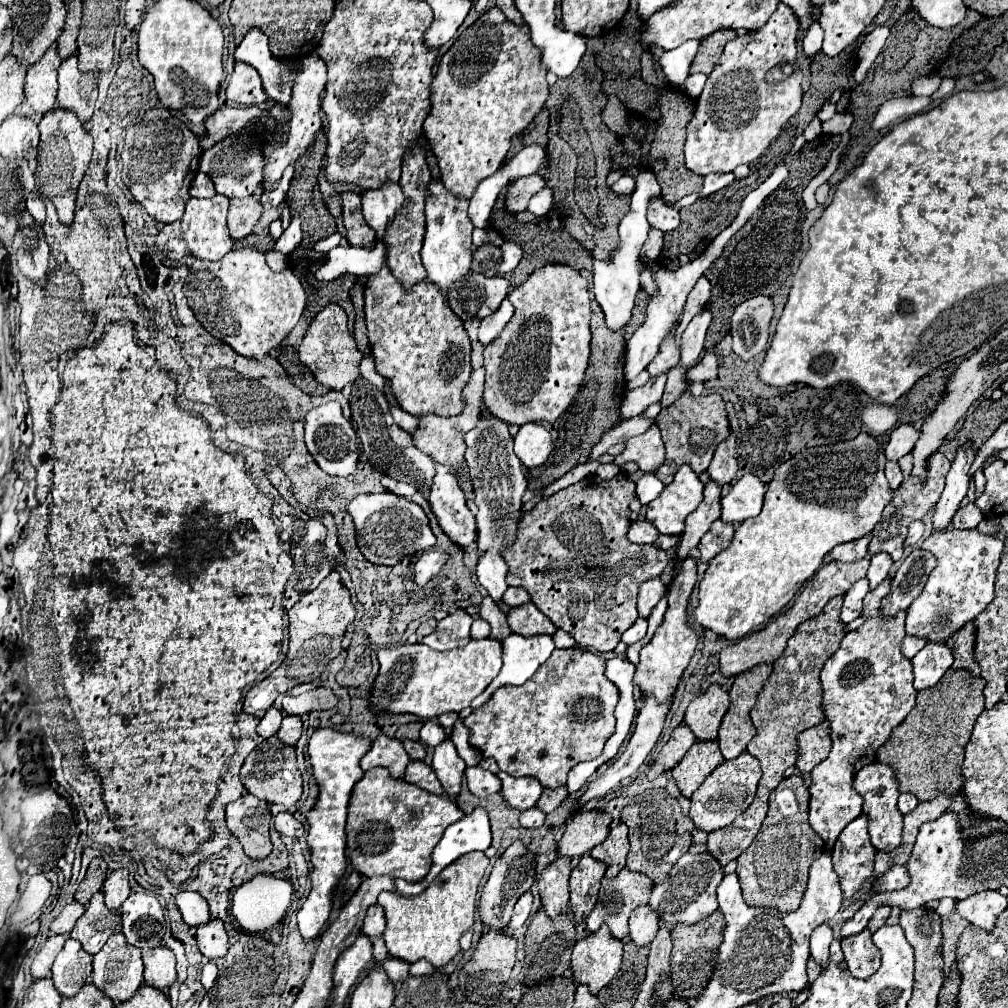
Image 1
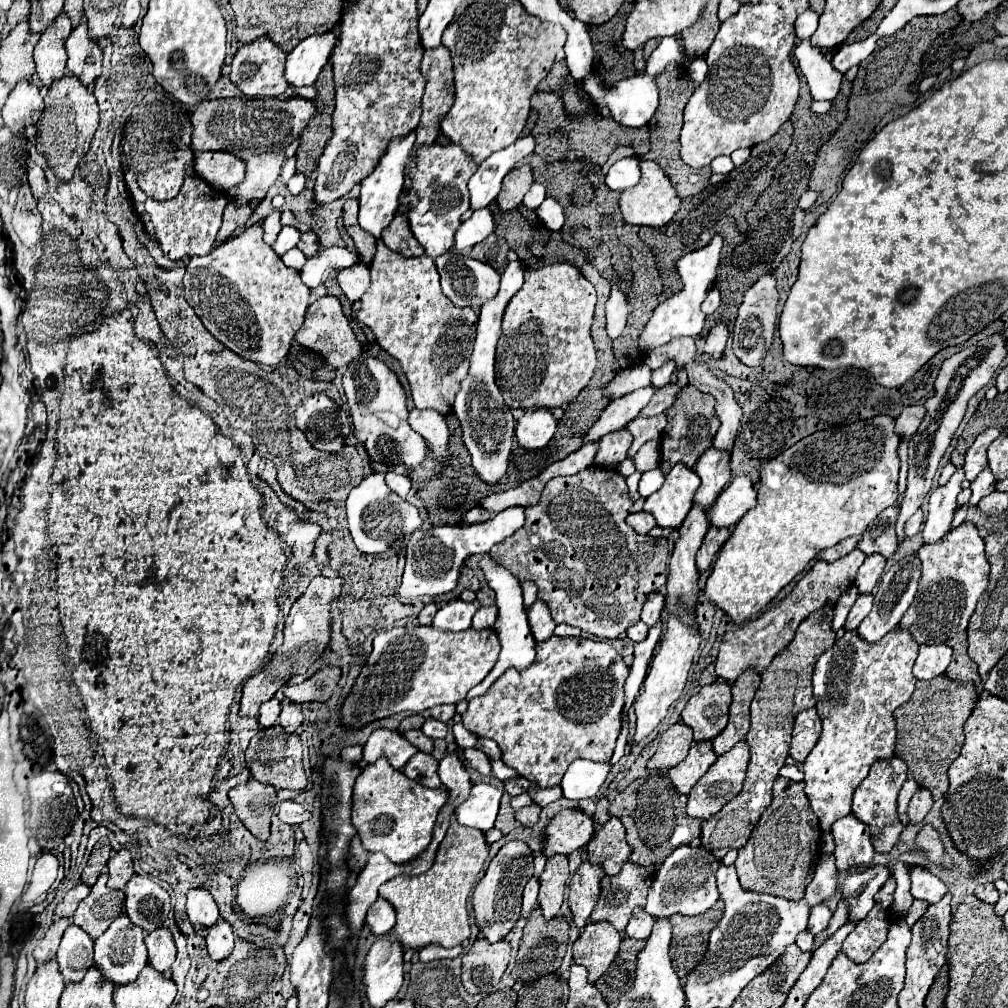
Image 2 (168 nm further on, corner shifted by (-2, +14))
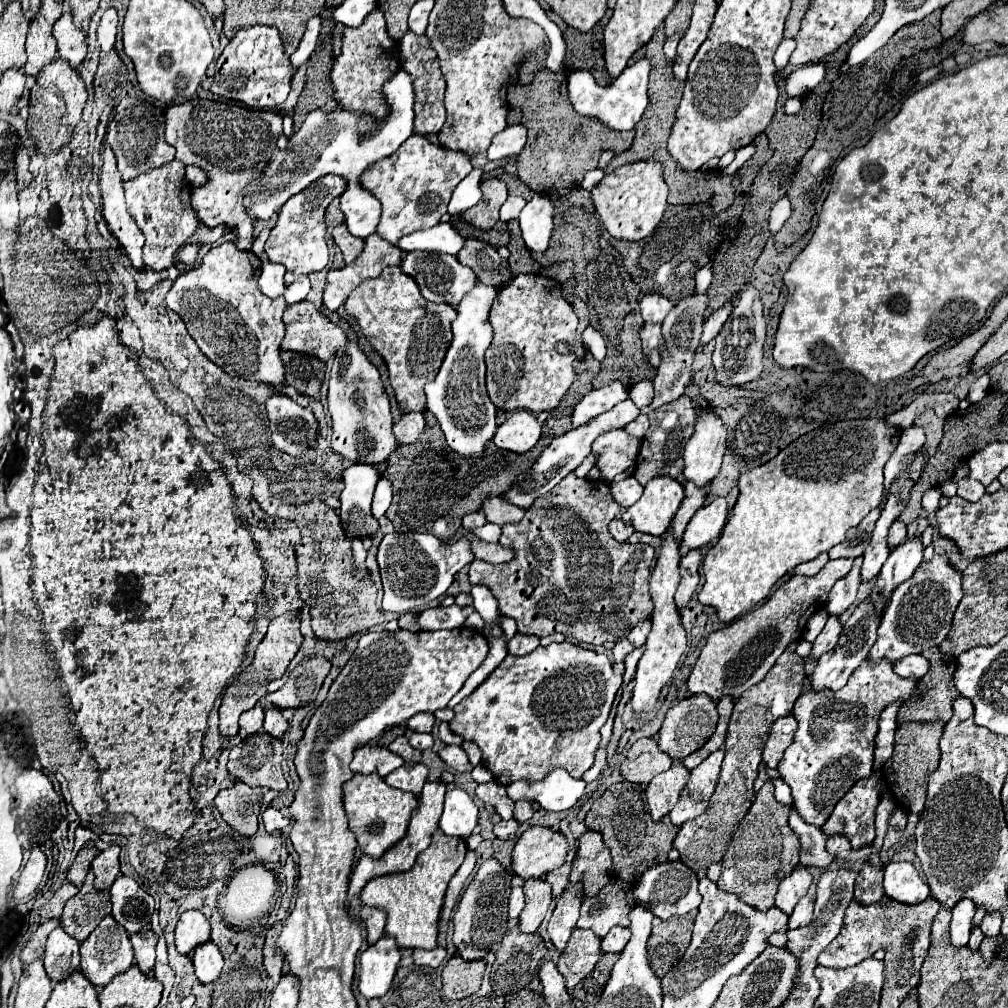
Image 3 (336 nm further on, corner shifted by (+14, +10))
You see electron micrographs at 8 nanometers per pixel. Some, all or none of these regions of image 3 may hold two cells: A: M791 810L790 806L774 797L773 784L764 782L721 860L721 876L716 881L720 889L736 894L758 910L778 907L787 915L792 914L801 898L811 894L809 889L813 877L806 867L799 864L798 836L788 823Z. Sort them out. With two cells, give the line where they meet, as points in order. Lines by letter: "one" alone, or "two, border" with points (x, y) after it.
A: two, border (798, 863), (779, 884), (774, 899), (775, 906)

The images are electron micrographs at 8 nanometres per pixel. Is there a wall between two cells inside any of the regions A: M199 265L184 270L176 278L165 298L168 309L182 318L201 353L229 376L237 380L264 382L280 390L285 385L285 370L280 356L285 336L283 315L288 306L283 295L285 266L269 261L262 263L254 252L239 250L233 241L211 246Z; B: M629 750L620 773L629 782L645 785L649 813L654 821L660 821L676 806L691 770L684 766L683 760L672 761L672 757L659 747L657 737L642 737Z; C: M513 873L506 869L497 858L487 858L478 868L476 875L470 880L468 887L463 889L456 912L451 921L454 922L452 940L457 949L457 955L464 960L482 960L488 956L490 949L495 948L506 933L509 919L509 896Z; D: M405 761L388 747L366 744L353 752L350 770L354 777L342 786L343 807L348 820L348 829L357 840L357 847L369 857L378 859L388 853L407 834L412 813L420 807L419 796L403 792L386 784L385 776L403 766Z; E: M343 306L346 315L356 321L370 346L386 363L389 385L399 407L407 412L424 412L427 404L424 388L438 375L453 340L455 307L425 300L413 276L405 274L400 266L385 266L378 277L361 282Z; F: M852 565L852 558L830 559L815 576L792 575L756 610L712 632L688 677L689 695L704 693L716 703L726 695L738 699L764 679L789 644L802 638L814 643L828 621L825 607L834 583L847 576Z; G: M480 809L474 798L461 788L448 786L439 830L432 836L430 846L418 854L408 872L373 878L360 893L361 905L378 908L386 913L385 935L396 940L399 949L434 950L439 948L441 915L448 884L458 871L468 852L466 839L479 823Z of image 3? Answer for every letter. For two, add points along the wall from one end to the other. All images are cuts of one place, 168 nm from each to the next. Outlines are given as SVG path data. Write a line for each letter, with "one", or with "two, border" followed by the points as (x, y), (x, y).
A: two, border (263, 263), (260, 266), (257, 286), (265, 295), (270, 297), (283, 295)
B: two, border (673, 761), (669, 768), (658, 773), (645, 785)
C: one
D: two, border (355, 773), (365, 774), (375, 771), (383, 778)
E: one
F: two, border (824, 608), (820, 608), (806, 622), (802, 633), (803, 637)
G: two, border (439, 830), (441, 829), (446, 834), (460, 837), (464, 841)

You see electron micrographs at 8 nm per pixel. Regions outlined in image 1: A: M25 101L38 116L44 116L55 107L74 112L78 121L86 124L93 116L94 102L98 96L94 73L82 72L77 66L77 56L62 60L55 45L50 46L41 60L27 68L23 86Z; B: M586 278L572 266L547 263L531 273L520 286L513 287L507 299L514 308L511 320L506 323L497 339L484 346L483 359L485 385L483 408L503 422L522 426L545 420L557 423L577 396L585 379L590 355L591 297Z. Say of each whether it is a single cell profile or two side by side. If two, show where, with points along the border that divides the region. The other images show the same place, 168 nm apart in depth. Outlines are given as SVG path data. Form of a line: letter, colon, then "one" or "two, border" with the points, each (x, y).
A: two, border (63, 61), (58, 66), (56, 73), (57, 90), (55, 98), (57, 106)
B: one

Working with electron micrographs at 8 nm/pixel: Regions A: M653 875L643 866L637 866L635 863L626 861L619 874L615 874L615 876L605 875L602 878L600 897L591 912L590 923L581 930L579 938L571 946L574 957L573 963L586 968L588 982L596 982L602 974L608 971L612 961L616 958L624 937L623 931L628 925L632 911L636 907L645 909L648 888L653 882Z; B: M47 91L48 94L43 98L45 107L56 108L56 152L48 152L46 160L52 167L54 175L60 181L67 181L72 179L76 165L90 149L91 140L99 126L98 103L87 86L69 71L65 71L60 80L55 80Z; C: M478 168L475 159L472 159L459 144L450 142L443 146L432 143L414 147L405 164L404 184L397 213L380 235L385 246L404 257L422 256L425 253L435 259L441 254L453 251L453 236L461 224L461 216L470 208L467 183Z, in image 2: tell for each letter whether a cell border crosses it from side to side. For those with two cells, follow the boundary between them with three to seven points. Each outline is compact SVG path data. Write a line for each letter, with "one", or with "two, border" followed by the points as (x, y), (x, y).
A: two, border (590, 922), (608, 921), (622, 933)
B: one
C: two, border (397, 213), (405, 215), (411, 234), (424, 252)

